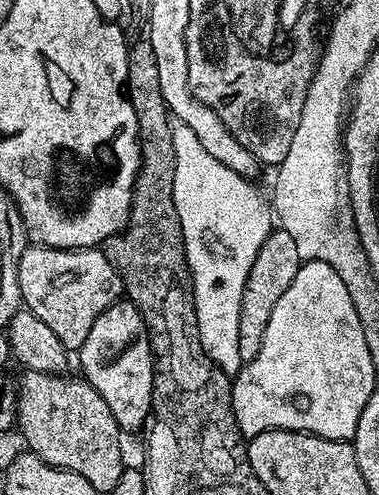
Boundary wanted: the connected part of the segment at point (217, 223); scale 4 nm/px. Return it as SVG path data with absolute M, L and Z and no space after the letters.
M183 121L173 122L172 147L172 195L194 284L200 343L208 359L212 359L220 371L233 375L239 373L244 364L240 359L240 303L244 303L248 271L252 271L252 263L256 263L264 239L272 232L272 209L251 178L241 177L224 163L212 159L200 139L196 139L196 131Z

